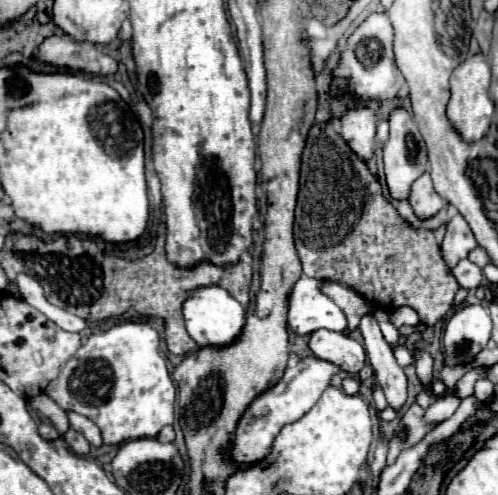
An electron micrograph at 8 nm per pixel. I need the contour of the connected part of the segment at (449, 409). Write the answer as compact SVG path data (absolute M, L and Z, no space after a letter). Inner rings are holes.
M446 394L440 402L436 402L436 404L432 404L432 406L428 406L426 408L426 414L424 414L424 422L426 424L438 424L438 422L442 422L442 420L446 420L446 418L450 418L454 412L456 412L456 408L460 406L460 398L456 398L454 394Z

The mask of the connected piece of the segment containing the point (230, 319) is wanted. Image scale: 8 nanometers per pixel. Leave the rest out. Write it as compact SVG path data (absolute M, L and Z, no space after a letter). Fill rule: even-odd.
M206 286L206 288L194 290L192 296L184 302L184 318L186 318L186 330L198 346L222 348L240 338L242 326L246 322L246 310L224 288Z

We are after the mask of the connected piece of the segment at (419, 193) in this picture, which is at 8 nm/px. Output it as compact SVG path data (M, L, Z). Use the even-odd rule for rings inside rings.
M422 174L414 184L412 184L412 192L410 192L410 206L414 210L414 214L420 218L420 220L426 220L434 214L438 214L446 202L436 194L434 186L432 186L432 178L430 174Z

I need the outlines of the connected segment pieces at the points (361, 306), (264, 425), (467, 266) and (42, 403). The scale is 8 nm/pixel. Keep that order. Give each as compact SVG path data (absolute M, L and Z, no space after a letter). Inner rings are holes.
M324 282L324 284L322 284L322 292L324 292L330 300L338 302L338 306L344 310L344 314L346 314L346 318L348 318L348 326L346 326L346 330L344 330L342 334L346 334L346 336L352 334L352 332L358 328L360 316L372 312L370 302L366 302L366 298L362 298L360 294L356 294L356 292L350 290L348 286L342 286L342 284L338 284L338 282Z
M316 356L302 358L294 368L288 368L284 372L282 380L268 392L260 394L250 404L250 408L244 412L244 416L240 418L230 458L234 462L246 462L246 464L260 462L270 452L272 442L274 442L276 434L280 432L280 428L302 418L318 402L322 392L330 386L332 376L338 372L340 372L340 366L332 366L330 362L324 362Z
M470 260L458 262L450 272L456 278L456 282L460 284L460 288L472 290L472 288L478 288L482 284L482 268L478 268Z
M42 392L42 394L34 396L34 398L30 398L30 400L28 400L28 406L34 408L34 410L38 410L42 416L46 416L46 418L56 426L56 430L58 430L60 434L64 434L64 432L70 428L68 418L66 418L66 412L64 412L48 394Z

